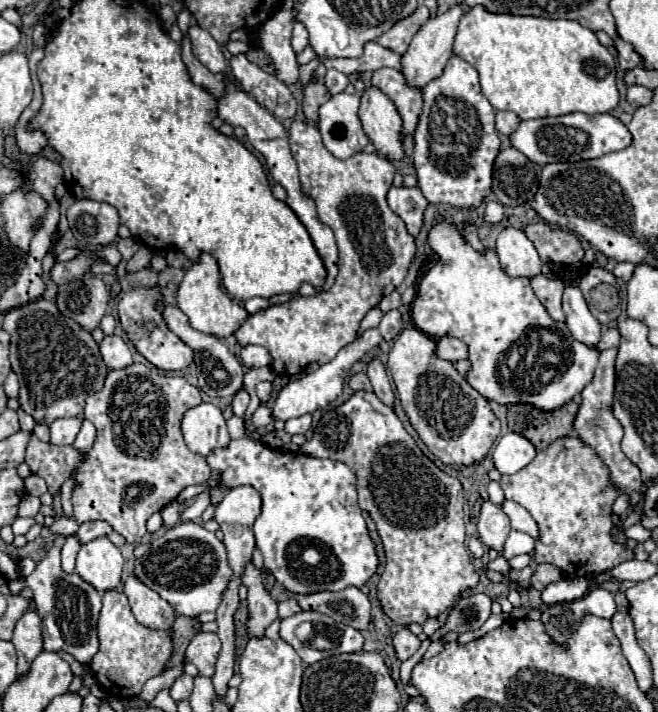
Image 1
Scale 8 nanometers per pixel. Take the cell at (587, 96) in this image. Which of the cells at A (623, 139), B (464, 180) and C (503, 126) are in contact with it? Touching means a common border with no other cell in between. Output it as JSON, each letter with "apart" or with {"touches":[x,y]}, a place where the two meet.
{"A":{"touches":[566,113]},"B":{"touches":[478,79]},"C":{"touches":[511,111]}}

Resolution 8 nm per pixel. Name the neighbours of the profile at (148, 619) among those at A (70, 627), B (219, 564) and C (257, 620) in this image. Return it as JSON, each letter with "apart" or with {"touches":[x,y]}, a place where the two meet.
{"A":"apart","B":{"touches":[155,591]},"C":"apart"}

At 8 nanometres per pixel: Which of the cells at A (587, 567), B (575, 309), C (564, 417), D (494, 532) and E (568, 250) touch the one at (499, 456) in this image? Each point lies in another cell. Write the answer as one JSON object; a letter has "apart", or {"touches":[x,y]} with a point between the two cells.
{"A":{"touches":[523,467]},"B":"apart","C":{"touches":[525,437]},"D":"apart","E":"apart"}

